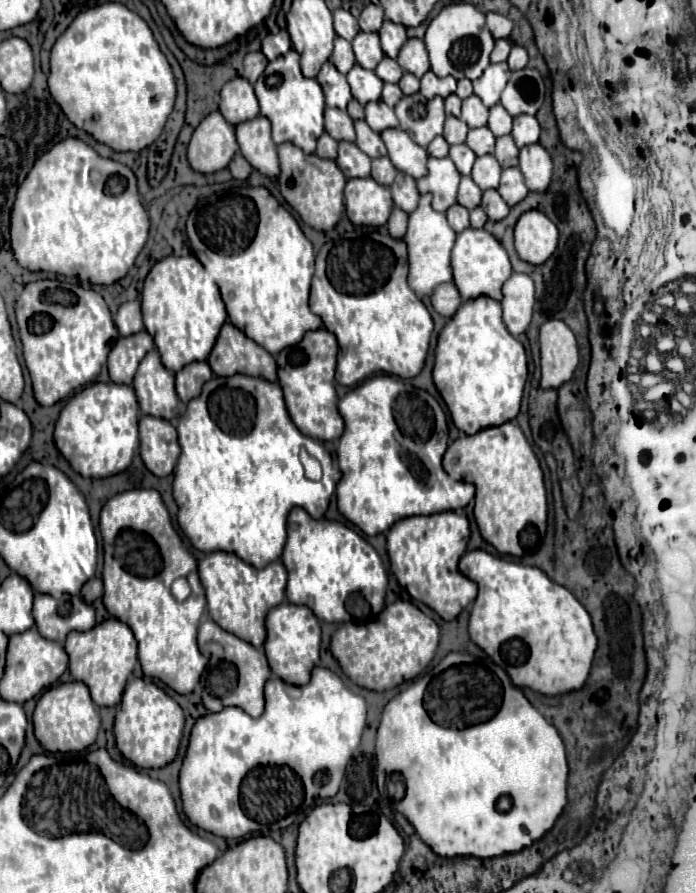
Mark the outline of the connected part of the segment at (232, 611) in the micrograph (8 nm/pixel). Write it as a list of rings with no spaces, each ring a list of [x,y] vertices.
[[[212,552],[206,554],[206,558],[198,566],[202,586],[206,588],[206,602],[208,602],[208,614],[214,622],[218,622],[224,630],[234,632],[242,640],[248,640],[256,648],[262,648],[262,640],[266,640],[266,612],[274,608],[274,604],[282,604],[286,594],[286,568],[280,560],[270,562],[264,568],[252,568],[246,562],[242,562],[238,556],[228,552]]]

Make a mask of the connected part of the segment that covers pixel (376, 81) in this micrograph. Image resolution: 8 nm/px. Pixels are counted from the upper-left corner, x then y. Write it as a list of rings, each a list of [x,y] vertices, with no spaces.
[[[354,64],[354,68],[348,72],[348,84],[352,88],[352,96],[362,106],[366,106],[368,102],[380,100],[382,88],[384,88],[384,82],[372,70],[364,70],[358,64]]]

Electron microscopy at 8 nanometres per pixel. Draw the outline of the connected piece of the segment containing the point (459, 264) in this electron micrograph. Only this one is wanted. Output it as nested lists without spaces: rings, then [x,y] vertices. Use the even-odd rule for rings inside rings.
[[[466,228],[464,232],[458,234],[454,250],[452,250],[452,270],[454,270],[454,284],[464,302],[476,300],[480,296],[490,296],[500,302],[502,300],[502,284],[512,274],[508,254],[502,248],[502,244],[486,230],[476,230],[476,228]]]

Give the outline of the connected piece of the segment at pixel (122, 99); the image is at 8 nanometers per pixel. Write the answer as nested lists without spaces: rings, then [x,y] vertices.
[[[120,2],[80,12],[50,54],[48,88],[68,120],[118,152],[140,152],[158,136],[174,108],[176,82],[148,24]]]

